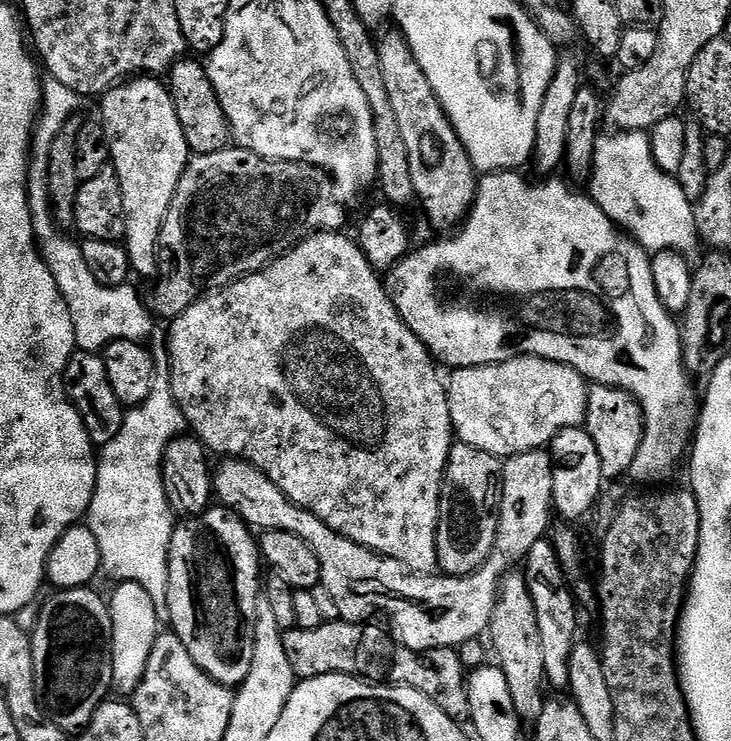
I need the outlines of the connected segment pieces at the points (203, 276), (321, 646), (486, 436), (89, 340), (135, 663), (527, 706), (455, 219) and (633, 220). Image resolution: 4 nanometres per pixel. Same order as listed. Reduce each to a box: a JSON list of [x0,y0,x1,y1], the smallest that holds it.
[[150,146,348,322],[284,620,471,722],[446,356,589,458],[28,78,153,352],[110,583,162,694],[492,570,546,722],[379,30,478,230],[590,132,702,262]]

